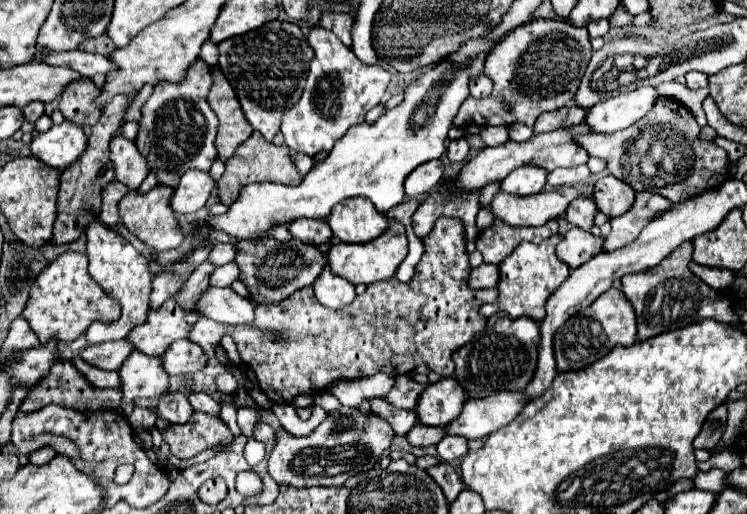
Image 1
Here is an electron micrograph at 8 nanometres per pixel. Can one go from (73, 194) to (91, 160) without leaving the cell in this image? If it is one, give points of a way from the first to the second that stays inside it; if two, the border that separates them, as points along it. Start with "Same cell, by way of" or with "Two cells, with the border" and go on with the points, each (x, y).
Same cell, by way of (84, 180)

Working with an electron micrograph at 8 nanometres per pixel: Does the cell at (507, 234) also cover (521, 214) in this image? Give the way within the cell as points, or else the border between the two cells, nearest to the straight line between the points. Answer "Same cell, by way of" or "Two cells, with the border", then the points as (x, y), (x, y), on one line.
Two cells, with the border (495, 218), (505, 221), (506, 223), (508, 223), (508, 225), (524, 227), (539, 227), (545, 225), (548, 221), (558, 220)

